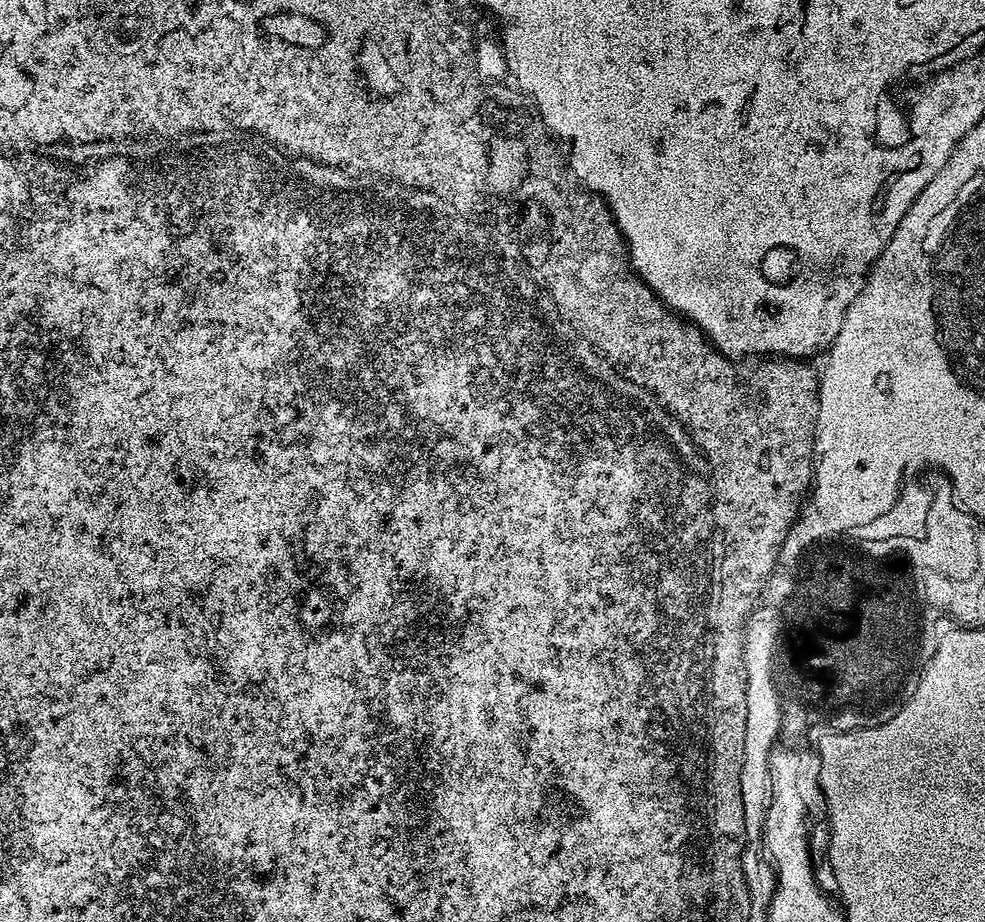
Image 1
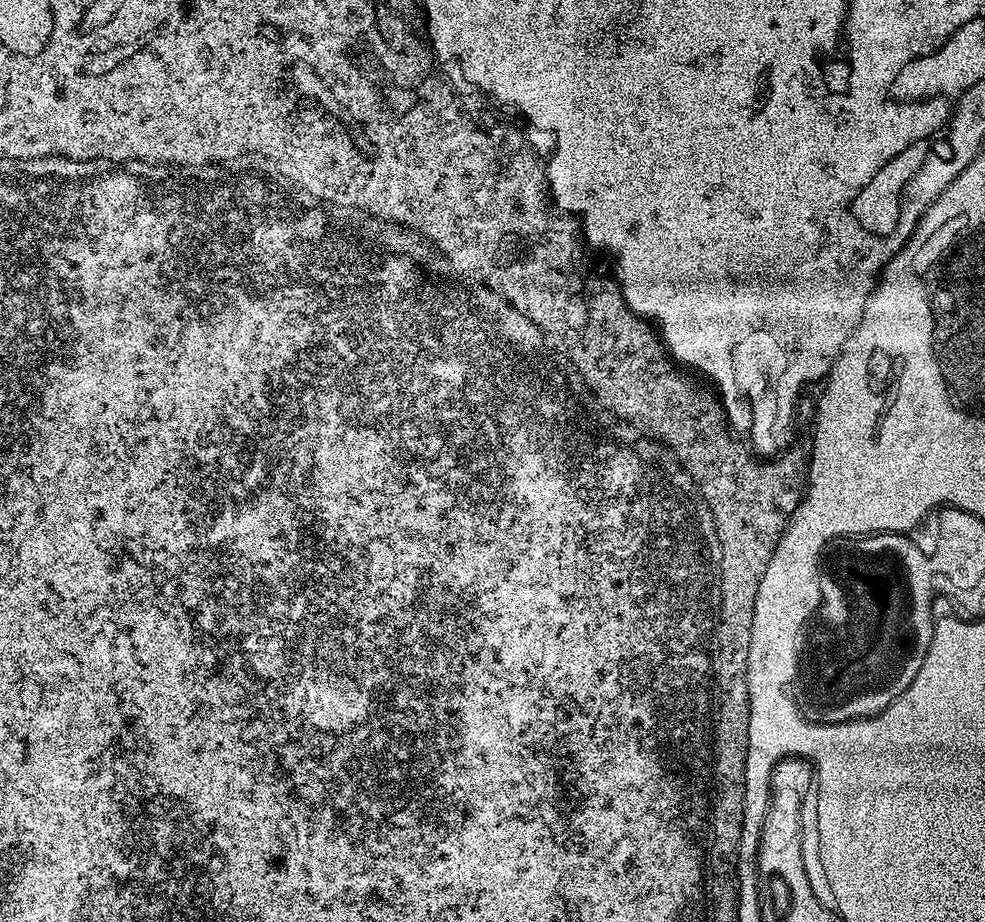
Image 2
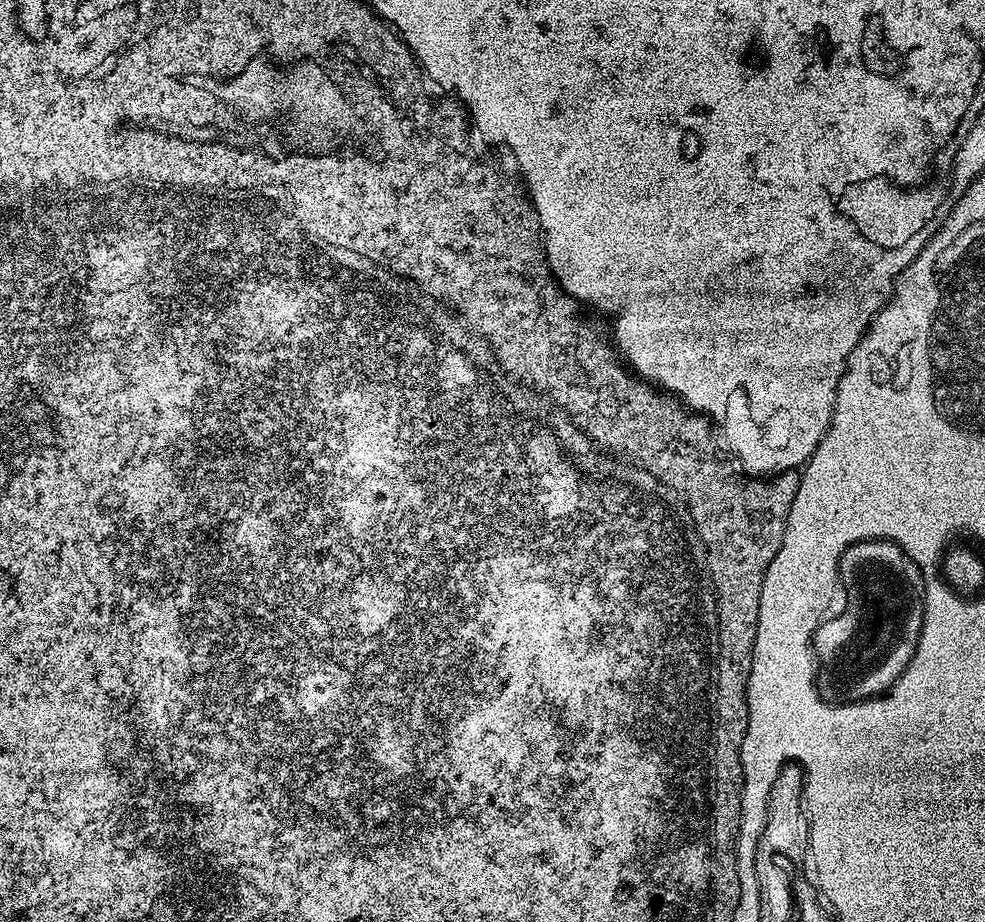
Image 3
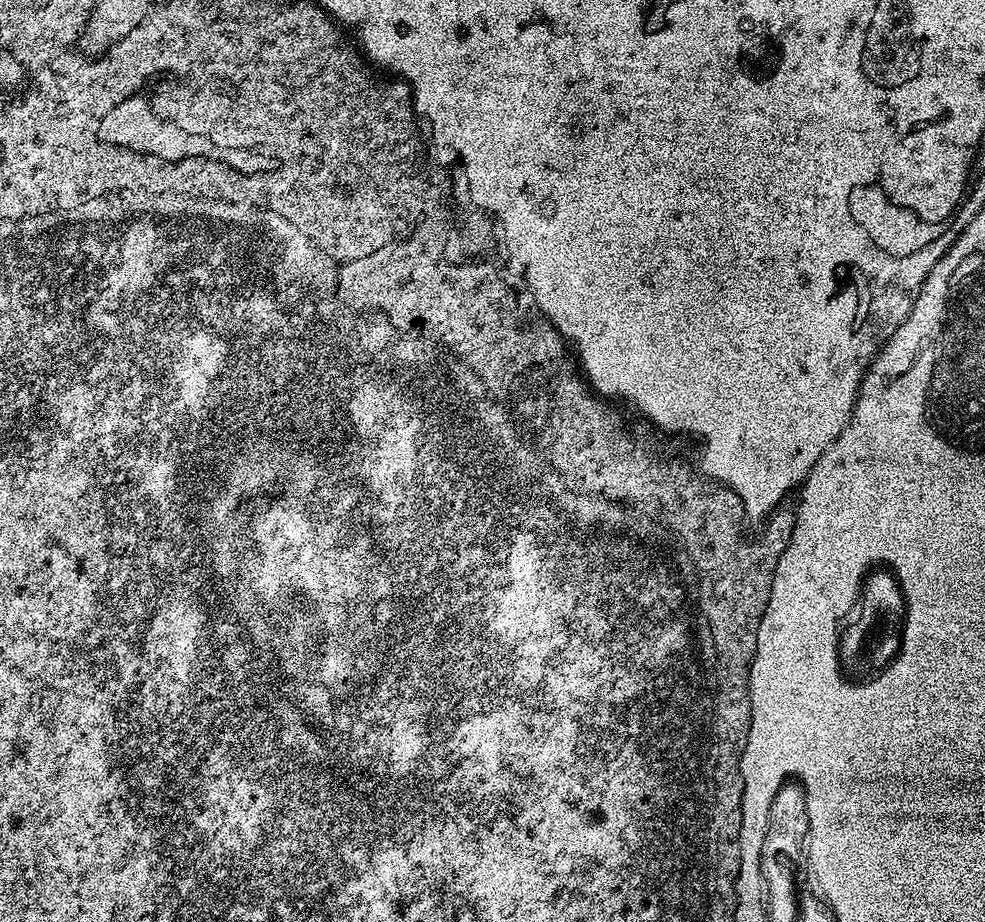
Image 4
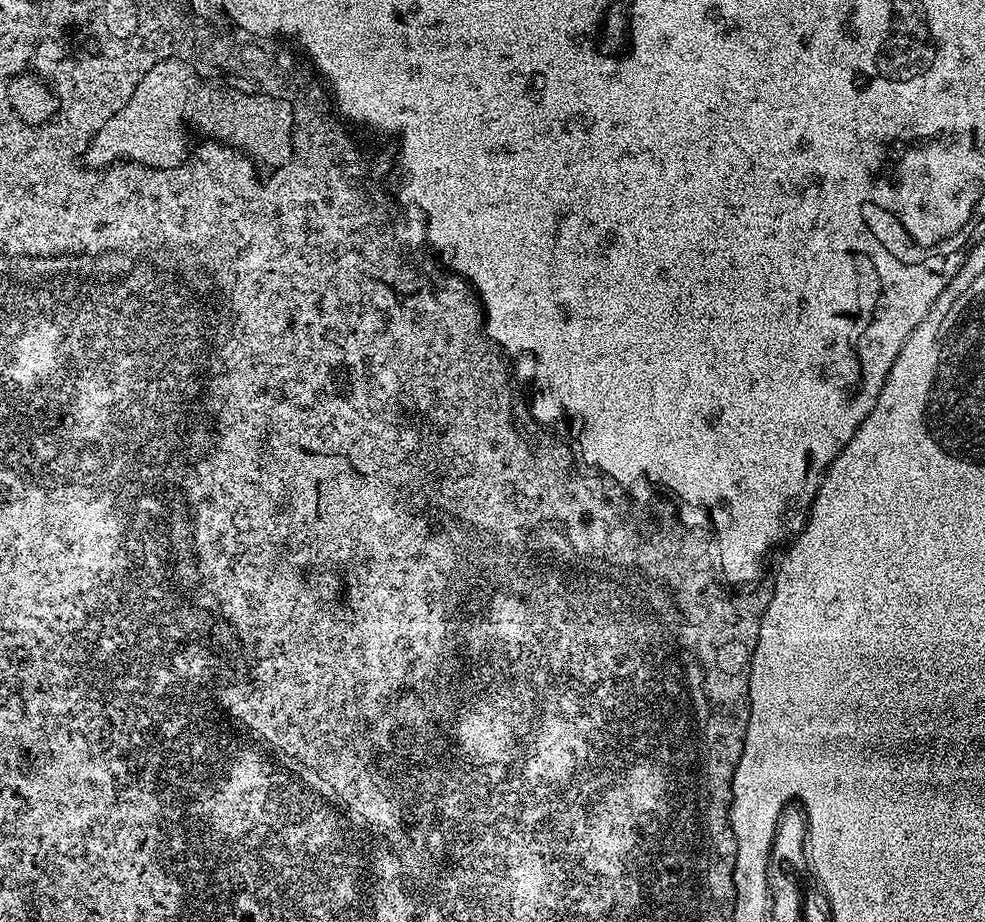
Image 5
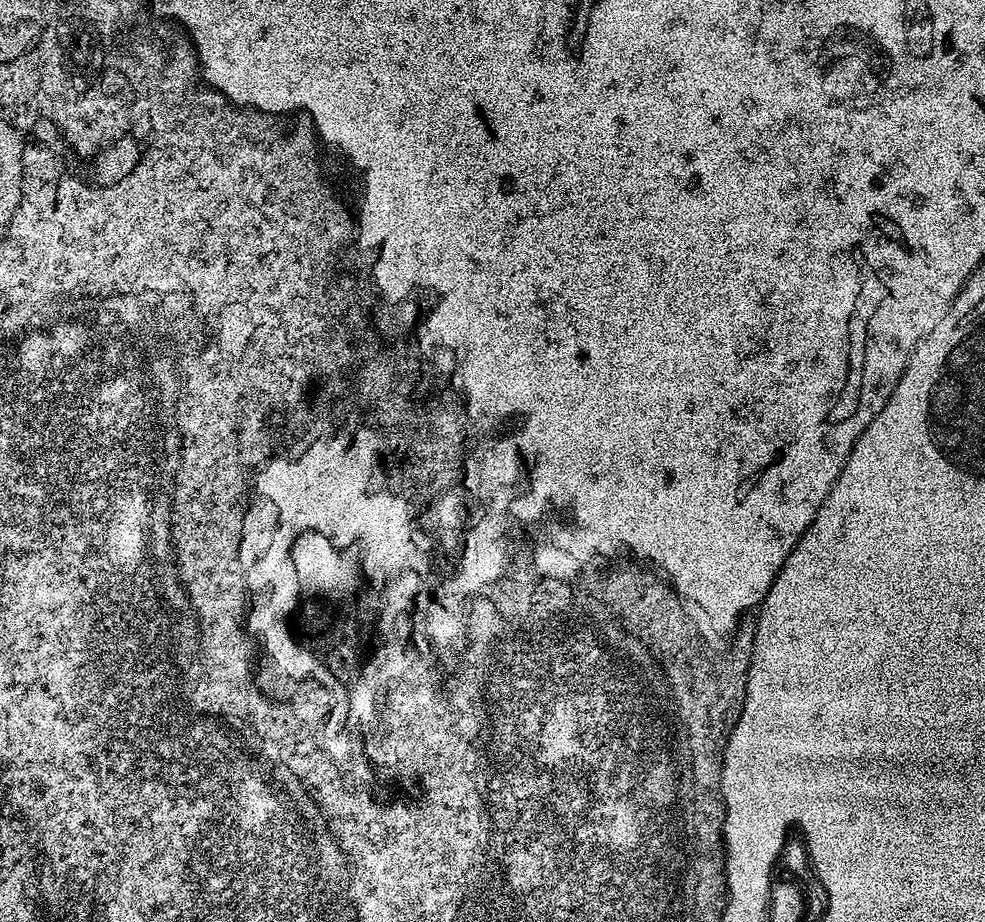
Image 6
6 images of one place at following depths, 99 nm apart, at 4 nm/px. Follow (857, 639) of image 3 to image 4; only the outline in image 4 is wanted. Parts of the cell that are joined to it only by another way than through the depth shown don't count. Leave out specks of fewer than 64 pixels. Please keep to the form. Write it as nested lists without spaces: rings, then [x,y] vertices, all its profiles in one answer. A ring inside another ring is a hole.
[[[875,575],[864,587],[864,608],[860,623],[844,642],[845,659],[853,667],[874,667],[878,672],[890,663],[900,649],[900,635],[904,633],[904,591],[900,582],[889,575]]]

